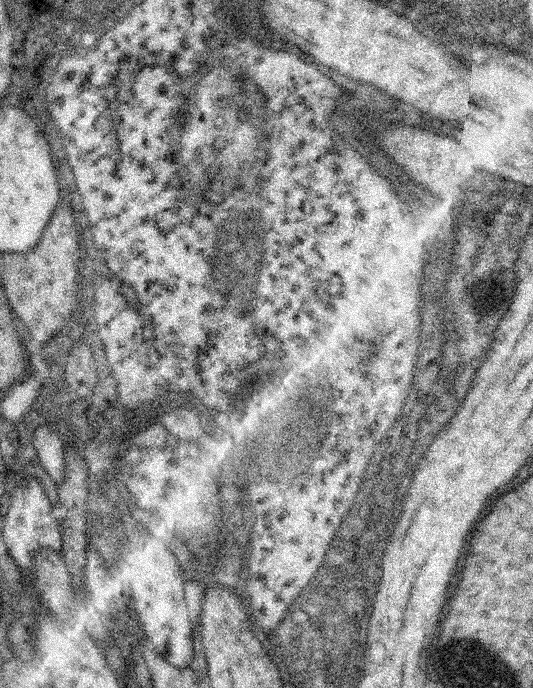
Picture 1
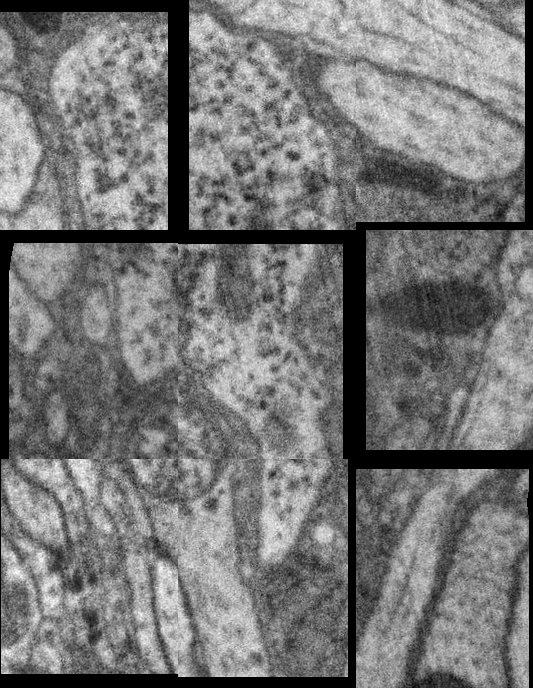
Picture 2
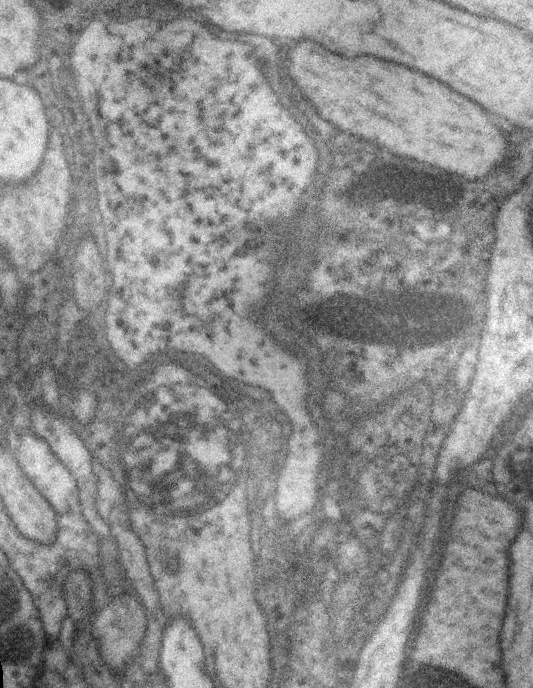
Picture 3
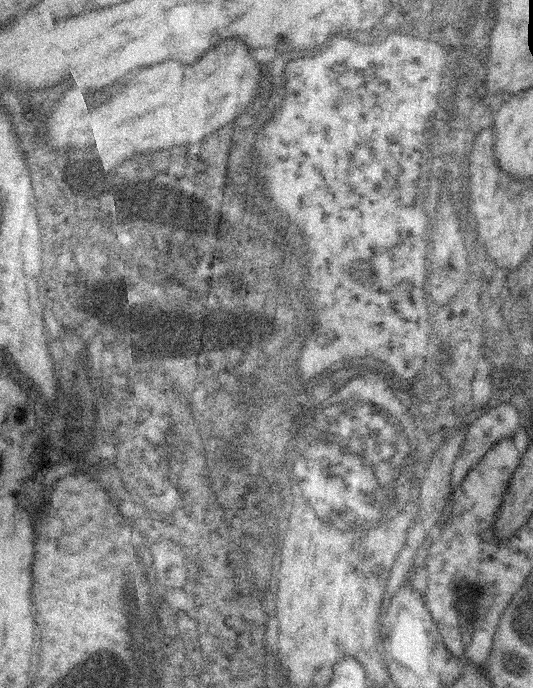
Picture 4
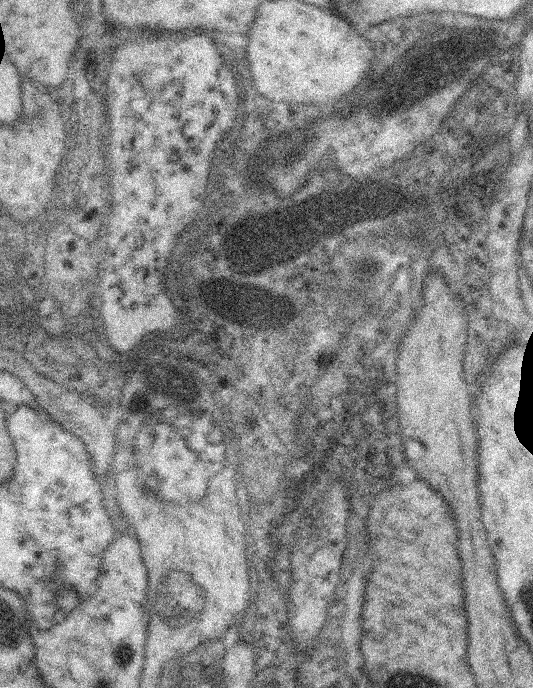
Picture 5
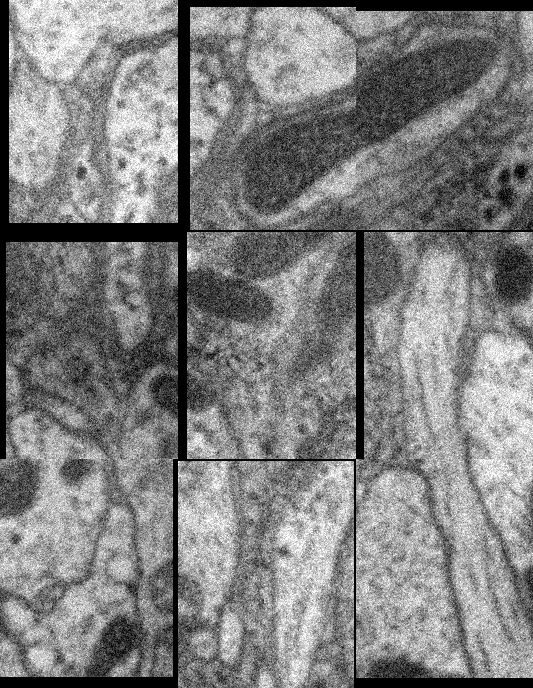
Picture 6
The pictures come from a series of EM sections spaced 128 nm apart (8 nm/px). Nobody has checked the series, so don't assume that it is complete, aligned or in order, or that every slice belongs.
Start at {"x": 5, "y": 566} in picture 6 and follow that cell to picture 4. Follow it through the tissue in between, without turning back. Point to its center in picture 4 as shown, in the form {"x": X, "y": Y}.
{"x": 467, "y": 562}

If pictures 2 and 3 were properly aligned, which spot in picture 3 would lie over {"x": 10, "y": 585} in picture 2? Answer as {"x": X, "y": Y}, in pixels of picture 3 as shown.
{"x": 9, "y": 599}

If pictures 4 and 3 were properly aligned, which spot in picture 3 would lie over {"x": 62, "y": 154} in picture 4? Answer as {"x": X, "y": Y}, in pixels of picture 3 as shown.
{"x": 467, "y": 169}

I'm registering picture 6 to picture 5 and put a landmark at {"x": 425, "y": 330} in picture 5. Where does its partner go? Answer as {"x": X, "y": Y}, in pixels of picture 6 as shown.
{"x": 434, "y": 333}

